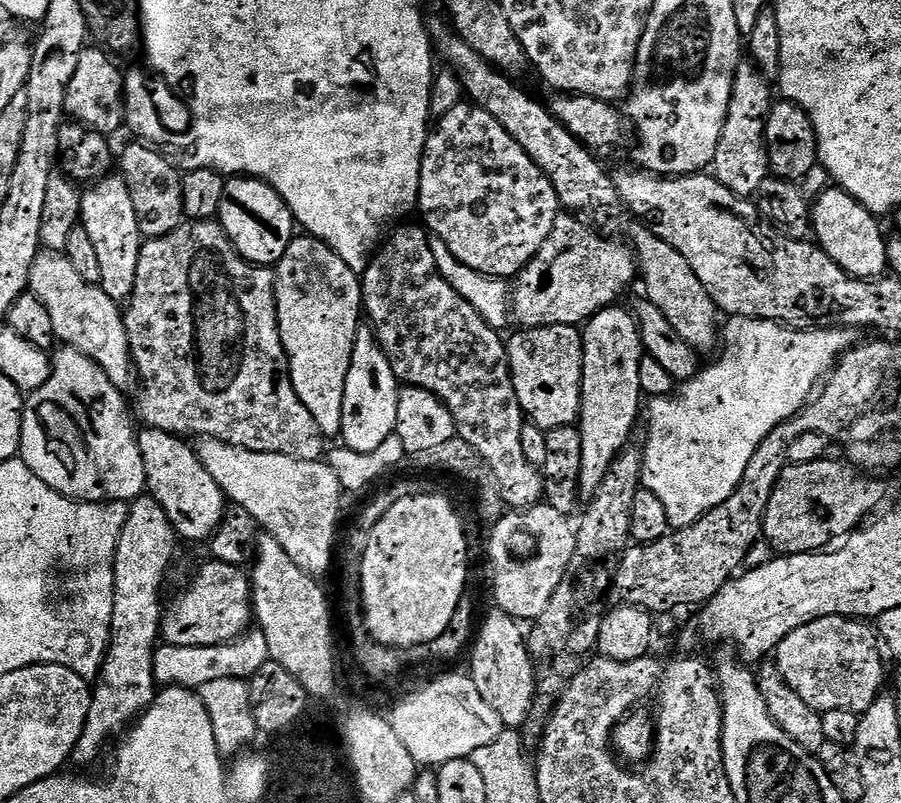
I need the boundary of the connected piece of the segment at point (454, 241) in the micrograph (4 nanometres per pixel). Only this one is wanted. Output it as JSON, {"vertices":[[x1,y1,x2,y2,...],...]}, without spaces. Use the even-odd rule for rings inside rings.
{"vertices":[[471,102,454,105,429,131,420,167,418,212,419,208,424,215,423,227,436,235,458,263,493,278,512,278,520,273,538,254,562,212,550,178,489,112]]}

